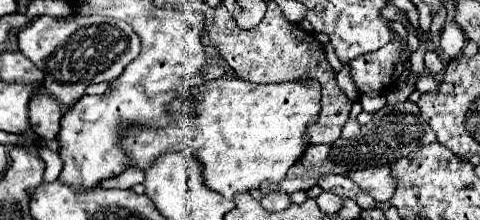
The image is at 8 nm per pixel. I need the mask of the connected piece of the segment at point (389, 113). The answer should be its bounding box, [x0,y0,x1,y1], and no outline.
[251,101,437,201]

